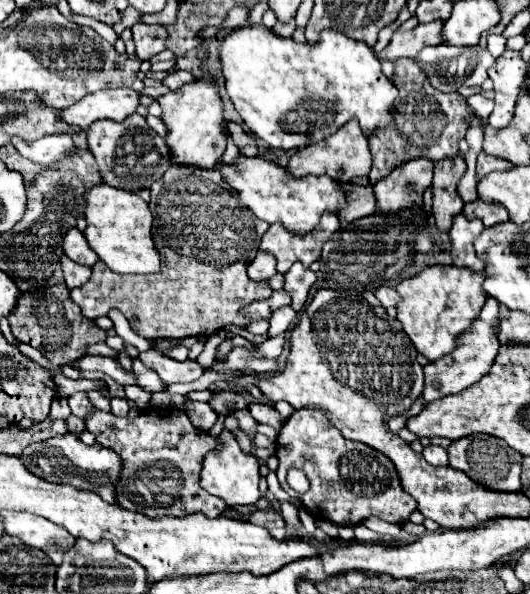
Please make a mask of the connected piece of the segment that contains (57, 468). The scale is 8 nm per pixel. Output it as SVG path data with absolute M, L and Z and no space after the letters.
M62 434L62 436L54 436L50 440L44 440L44 442L30 444L22 452L20 460L24 460L24 464L28 464L28 470L32 470L32 474L40 476L42 480L56 482L56 484L70 484L78 490L96 492L108 504L110 502L116 504L114 488L118 486L118 480L120 480L122 460L110 448L104 448L104 446L98 446L98 444L86 446L76 434Z

